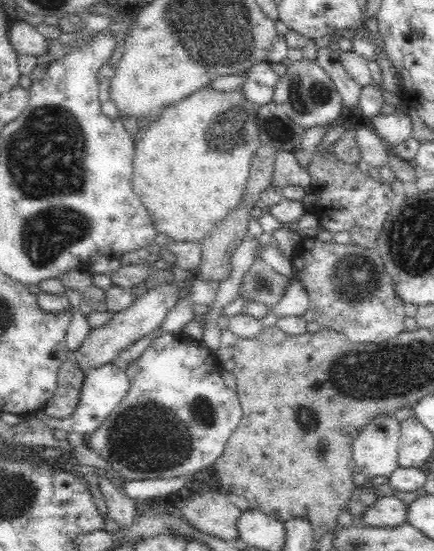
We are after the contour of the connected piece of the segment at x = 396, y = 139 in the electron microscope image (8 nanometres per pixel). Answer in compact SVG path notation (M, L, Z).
M395 112L377 115L368 120L367 124L375 129L384 142L393 147L397 147L412 137L412 123L407 114Z

